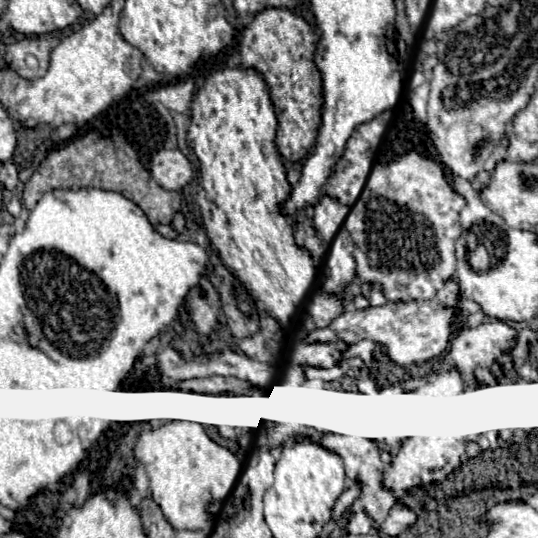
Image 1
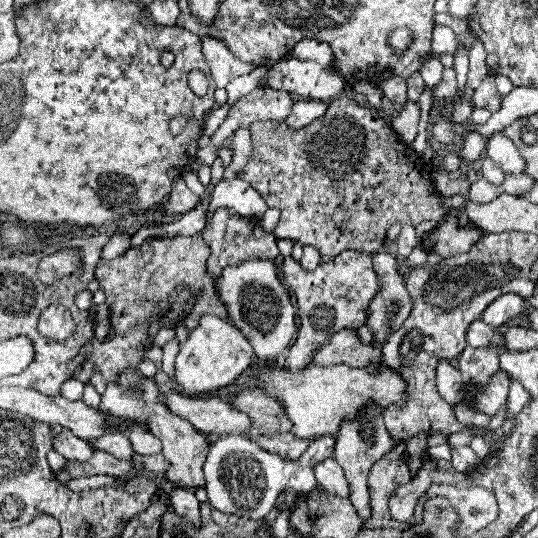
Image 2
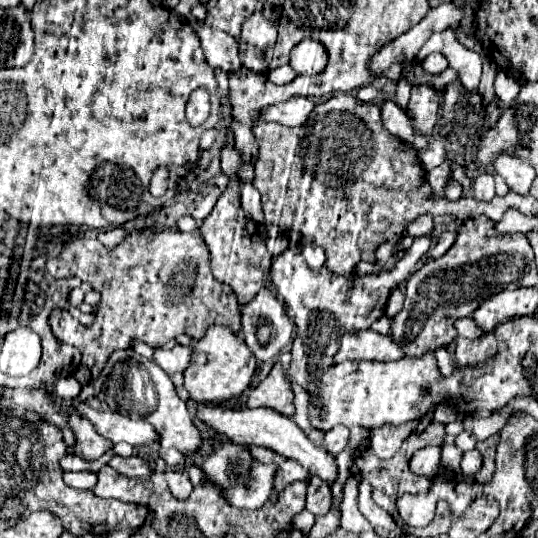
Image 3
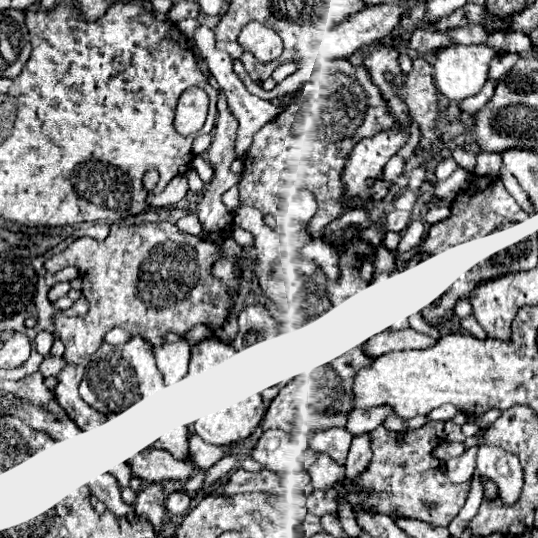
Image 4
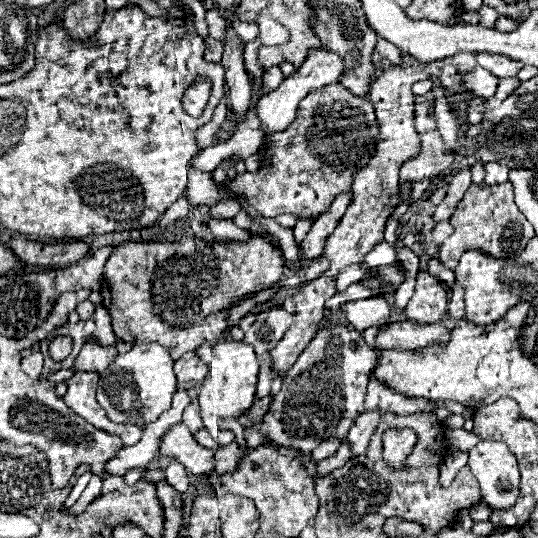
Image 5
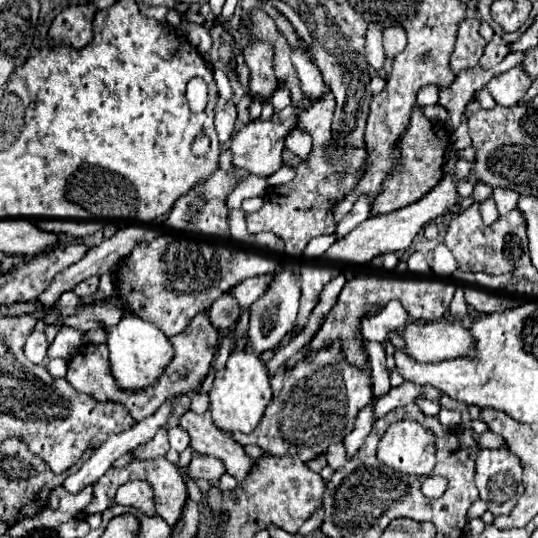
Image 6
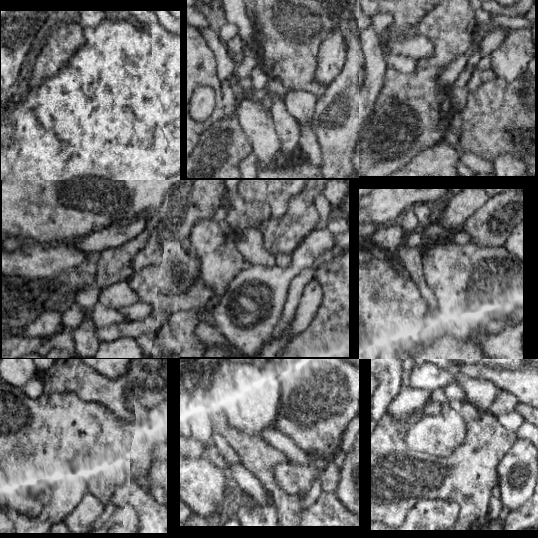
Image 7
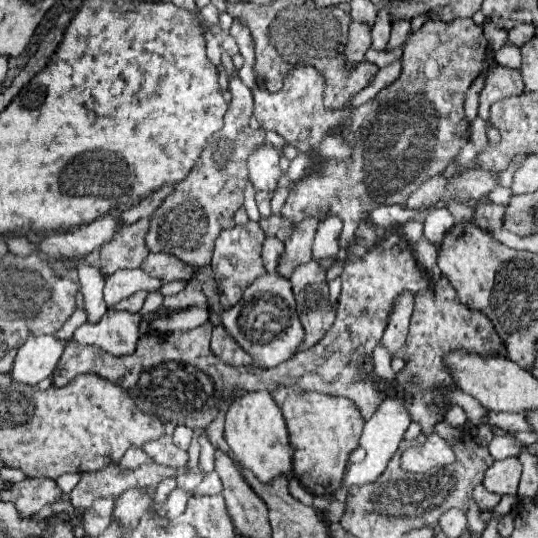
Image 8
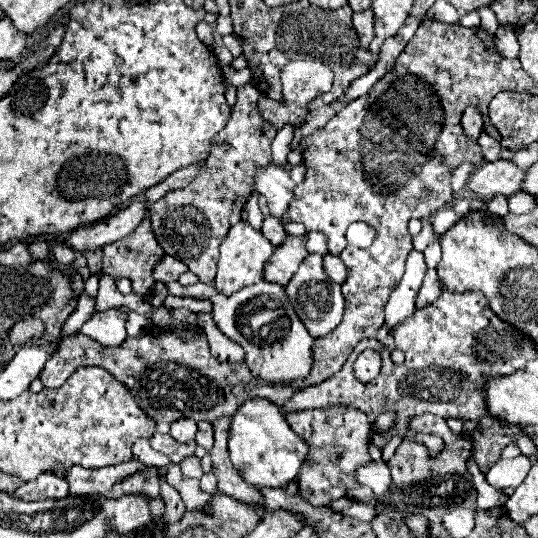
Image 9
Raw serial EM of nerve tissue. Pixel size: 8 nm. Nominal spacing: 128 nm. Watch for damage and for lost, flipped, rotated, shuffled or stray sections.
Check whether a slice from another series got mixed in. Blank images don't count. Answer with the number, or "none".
1

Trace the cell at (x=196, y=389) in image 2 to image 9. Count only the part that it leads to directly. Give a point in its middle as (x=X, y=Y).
(x=267, y=454)

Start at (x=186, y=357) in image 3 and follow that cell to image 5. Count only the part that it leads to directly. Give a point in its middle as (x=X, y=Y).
(x=136, y=457)

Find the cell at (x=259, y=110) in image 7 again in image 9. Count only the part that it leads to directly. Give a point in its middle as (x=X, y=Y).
(x=273, y=182)

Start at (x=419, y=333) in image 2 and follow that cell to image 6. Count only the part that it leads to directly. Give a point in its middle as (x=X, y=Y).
(x=497, y=249)

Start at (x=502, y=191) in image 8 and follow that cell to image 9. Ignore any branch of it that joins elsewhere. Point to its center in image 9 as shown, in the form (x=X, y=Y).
(x=523, y=203)

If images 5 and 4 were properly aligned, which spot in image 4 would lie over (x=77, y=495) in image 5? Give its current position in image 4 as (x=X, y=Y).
(x=85, y=523)

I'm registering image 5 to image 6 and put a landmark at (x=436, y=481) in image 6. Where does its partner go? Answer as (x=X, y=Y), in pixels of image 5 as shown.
(x=435, y=479)

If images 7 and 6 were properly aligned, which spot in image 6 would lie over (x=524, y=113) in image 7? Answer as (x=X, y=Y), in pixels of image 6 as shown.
(x=533, y=140)

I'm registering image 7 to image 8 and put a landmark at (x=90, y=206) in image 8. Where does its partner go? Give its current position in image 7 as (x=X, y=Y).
(x=85, y=220)

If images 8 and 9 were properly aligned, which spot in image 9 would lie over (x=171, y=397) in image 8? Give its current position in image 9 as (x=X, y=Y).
(x=171, y=397)

